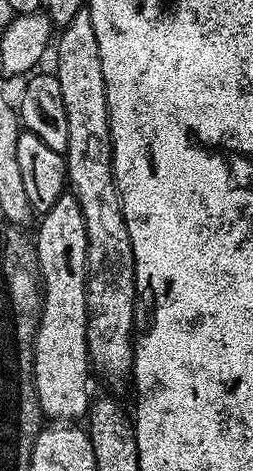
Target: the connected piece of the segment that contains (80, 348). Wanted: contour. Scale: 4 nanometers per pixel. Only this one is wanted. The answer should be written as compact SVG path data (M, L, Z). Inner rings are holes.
M64 194L53 202L53 210L42 213L39 224L39 236L34 237L35 249L39 255L39 275L43 278L43 313L39 316L39 329L35 332L35 388L40 400L44 417L51 422L79 422L88 415L93 399L92 393L87 393L87 368L89 372L89 357L87 354L87 235L85 234L85 218L81 214L79 200L74 194Z

